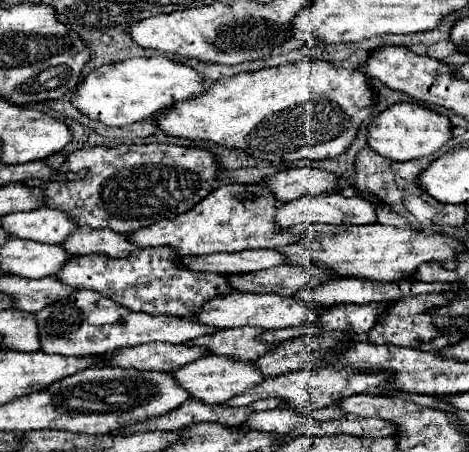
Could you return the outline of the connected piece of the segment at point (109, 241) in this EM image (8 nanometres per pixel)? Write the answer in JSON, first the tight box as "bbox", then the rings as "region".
{"bbox":[60,226,136,258],"region":[[[78,226],[76,232],[72,232],[72,236],[68,236],[60,246],[72,256],[102,254],[108,258],[124,258],[136,250],[134,244],[124,240],[124,234],[116,234],[108,228],[92,230],[88,226]]]}

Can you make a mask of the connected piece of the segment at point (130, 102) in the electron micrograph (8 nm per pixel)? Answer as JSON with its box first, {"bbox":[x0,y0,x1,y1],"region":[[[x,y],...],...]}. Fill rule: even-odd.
{"bbox":[70,56,204,126],"region":[[[152,56],[130,58],[120,64],[106,64],[104,68],[88,72],[72,92],[70,102],[92,120],[98,120],[106,126],[126,126],[152,118],[176,102],[182,102],[194,94],[200,96],[204,92],[204,80],[196,70],[164,56]]]}

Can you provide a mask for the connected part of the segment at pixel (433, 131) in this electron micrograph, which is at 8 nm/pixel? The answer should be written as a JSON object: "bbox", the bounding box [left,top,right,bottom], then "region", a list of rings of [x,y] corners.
{"bbox":[366,102,452,162],"region":[[[400,102],[400,104],[392,104],[390,108],[386,108],[384,112],[380,112],[368,126],[368,134],[366,134],[366,140],[368,140],[368,146],[384,156],[384,158],[390,158],[390,160],[396,160],[396,162],[406,162],[406,160],[412,160],[412,158],[420,158],[420,156],[430,156],[434,154],[436,150],[440,150],[448,140],[452,138],[452,124],[446,116],[440,116],[420,104],[406,104],[406,102]]]}

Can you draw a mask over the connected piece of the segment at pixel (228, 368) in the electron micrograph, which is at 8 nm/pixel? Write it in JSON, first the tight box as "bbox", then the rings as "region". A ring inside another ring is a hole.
{"bbox":[172,356,264,404],"region":[[[204,356],[200,360],[194,360],[192,364],[174,370],[172,378],[186,392],[190,392],[190,398],[200,400],[204,404],[226,402],[238,394],[244,394],[244,390],[250,390],[254,384],[260,384],[264,380],[264,376],[254,368],[252,362],[230,360],[230,358],[222,358],[222,356]]]}

